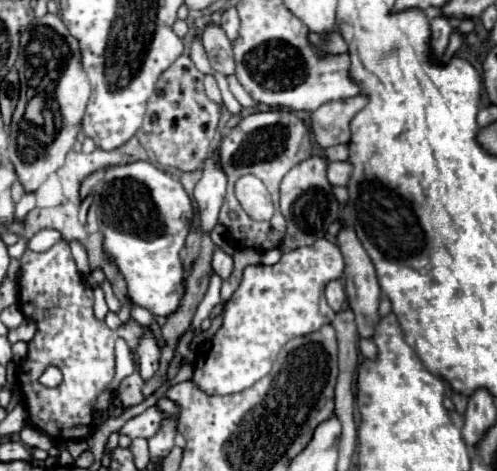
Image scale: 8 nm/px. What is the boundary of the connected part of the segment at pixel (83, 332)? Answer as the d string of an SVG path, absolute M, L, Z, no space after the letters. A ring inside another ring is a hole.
M59 241L43 253L35 253L31 249L23 253L19 309L23 315L27 311L27 317L37 325L37 333L29 341L29 353L21 361L17 373L17 383L29 413L29 423L43 435L55 439L87 439L91 433L89 427L93 423L97 397L115 377L115 341L121 337L128 342L133 362L139 366L136 348L143 333L143 325L129 319L113 331L105 325L105 321L99 321L93 315L93 289L77 271L67 241ZM51 365L63 373L61 385L53 389L39 383L41 373Z

